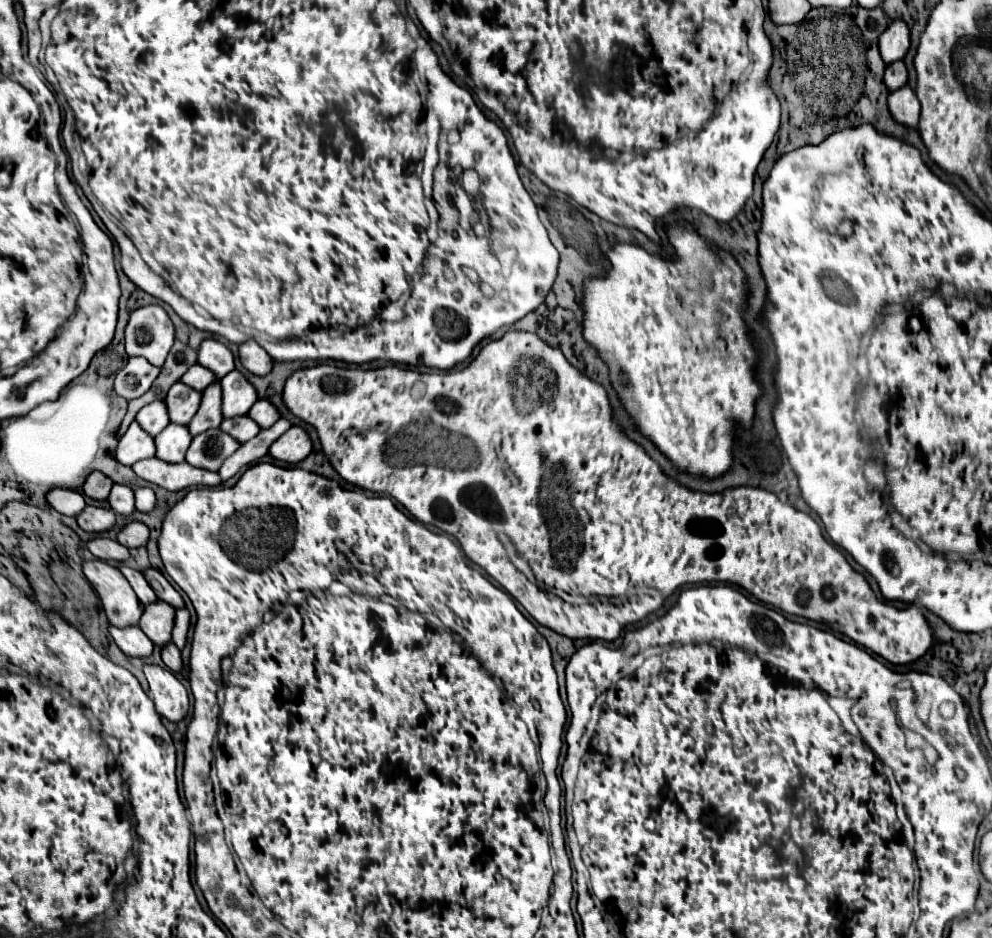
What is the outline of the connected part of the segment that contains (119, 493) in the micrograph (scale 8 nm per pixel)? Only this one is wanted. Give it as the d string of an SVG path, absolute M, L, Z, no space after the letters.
M114 484L110 496L108 496L108 502L112 506L112 510L116 514L122 514L122 516L130 516L136 506L134 506L134 490L128 488L128 486L120 486L120 484Z

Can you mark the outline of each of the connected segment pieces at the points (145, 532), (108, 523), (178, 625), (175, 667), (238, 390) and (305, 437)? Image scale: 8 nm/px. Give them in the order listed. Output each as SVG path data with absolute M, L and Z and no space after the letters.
M130 522L120 534L118 534L118 542L128 546L128 548L138 548L138 546L146 546L150 536L150 528L142 522Z
M86 506L78 516L76 516L80 528L84 532L106 532L116 524L116 514L112 510L106 508L98 508L98 506Z
M186 608L176 610L176 622L174 622L174 632L172 632L172 642L178 648L184 648L186 638L188 638L188 628L190 628L190 612Z
M170 642L170 644L166 644L164 648L162 648L162 660L164 660L164 664L174 672L174 674L178 674L180 670L182 670L182 658L180 658L180 650Z
M232 370L224 378L220 378L220 386L222 386L224 418L234 418L234 416L248 414L248 410L258 400L256 388L238 370Z
M292 426L288 428L272 446L270 446L270 456L286 462L286 464L298 464L300 460L304 460L308 454L312 452L312 440L310 434L300 428L300 426Z

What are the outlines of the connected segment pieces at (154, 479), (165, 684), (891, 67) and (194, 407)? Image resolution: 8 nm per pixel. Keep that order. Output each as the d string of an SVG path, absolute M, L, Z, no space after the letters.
M146 458L138 460L132 470L146 482L162 486L166 490L182 490L190 486L220 486L222 478L218 472L194 468L188 462L170 464L160 458Z
M144 666L144 674L150 684L150 698L156 704L158 714L170 722L180 722L186 718L190 708L188 690L184 684L166 668Z
M896 60L896 62L888 64L886 72L884 72L884 82L886 82L888 90L898 90L902 84L906 84L908 82L906 64L902 60Z
M176 382L166 396L166 406L168 406L168 414L170 414L170 422L174 424L188 424L194 414L198 412L200 406L200 392Z

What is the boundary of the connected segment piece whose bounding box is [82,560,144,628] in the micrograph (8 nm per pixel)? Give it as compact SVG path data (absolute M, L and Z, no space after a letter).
M90 560L82 564L82 570L98 592L102 608L112 626L124 628L138 624L144 606L138 602L138 596L134 590L130 590L130 582L126 582L118 568L104 560Z

